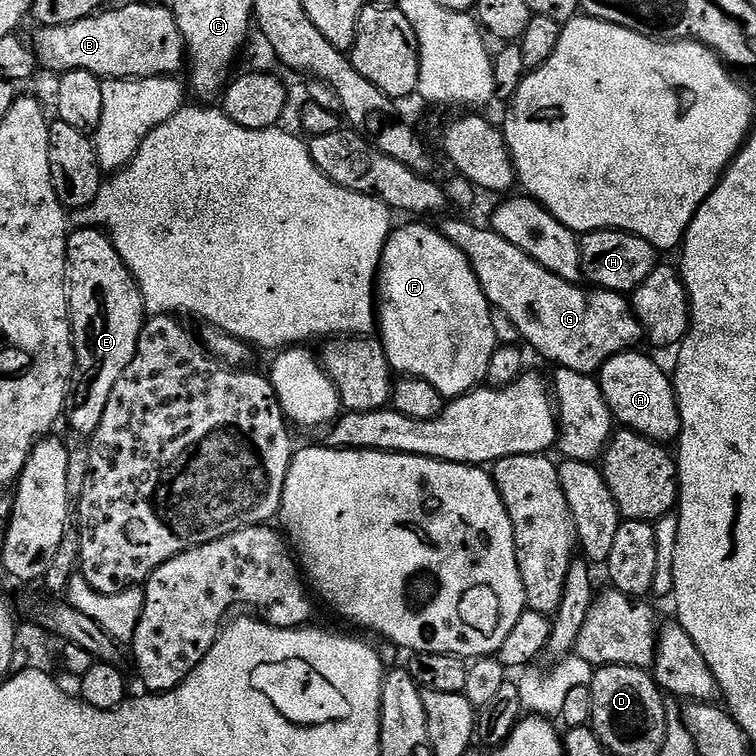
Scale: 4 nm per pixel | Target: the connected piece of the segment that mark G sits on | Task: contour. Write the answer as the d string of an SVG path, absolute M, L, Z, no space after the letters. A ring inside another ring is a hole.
M456 219L460 220L442 224L444 237L466 254L489 304L520 331L529 349L532 347L548 360L557 360L559 367L590 376L599 373L610 358L641 343L640 323L627 295L598 287L589 290L566 282L558 274L538 266L538 262L522 254L518 246L506 242L491 227L479 228L467 224L464 221L467 219Z

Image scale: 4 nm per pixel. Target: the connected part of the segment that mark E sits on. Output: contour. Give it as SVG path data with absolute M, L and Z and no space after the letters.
M76 228L68 237L68 316L72 319L72 345L76 351L76 373L68 393L66 421L84 438L91 437L102 422L114 382L134 358L146 313L144 299L126 262L118 254L108 233L99 228Z

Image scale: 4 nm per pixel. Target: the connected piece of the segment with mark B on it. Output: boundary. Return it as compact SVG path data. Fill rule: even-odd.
M124 4L121 8L109 7L107 10L101 10L94 16L87 16L78 22L70 22L66 26L50 26L45 28L43 26L37 27L36 33L30 36L30 43L36 50L36 59L41 69L49 68L50 71L56 72L55 74L63 74L66 72L73 72L74 70L86 70L90 74L101 77L104 80L141 80L142 78L154 78L155 76L171 76L177 75L176 71L180 67L185 67L186 64L186 49L184 46L184 36L178 30L178 22L176 15L172 12L171 7L160 4Z

